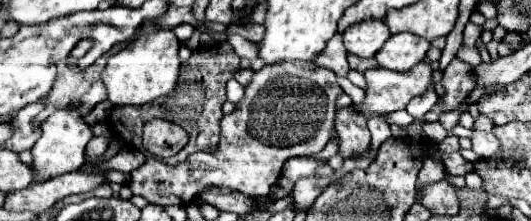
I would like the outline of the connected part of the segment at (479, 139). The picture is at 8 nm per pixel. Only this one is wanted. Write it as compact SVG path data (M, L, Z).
M475 130L475 136L471 138L475 154L481 158L495 158L501 152L501 140L493 132L481 132Z

